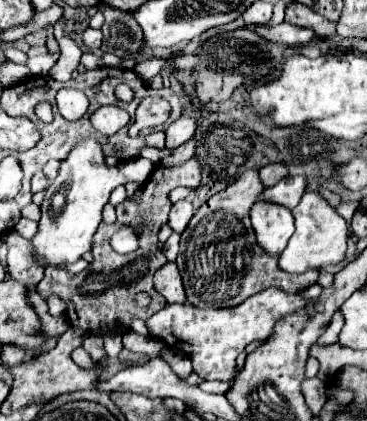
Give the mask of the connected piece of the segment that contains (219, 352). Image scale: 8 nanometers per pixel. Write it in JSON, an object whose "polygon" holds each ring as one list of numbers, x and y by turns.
{"polygon":[[266,288,250,298,246,298,240,306,234,308,194,308,190,304,166,304,152,318,146,320,146,326,152,336,160,340,170,338,170,346,176,346,184,352,194,372,202,380,220,380,226,382,234,376,238,354,254,340,266,340,268,334,274,332,278,320,296,314,306,308,308,300,300,294,288,294,278,288]]}

